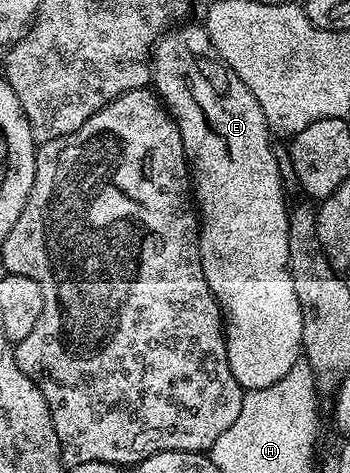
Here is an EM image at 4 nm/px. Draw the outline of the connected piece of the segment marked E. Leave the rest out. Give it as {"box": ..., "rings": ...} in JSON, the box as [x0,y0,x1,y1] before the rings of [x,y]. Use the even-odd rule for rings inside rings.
{"box":[151,25,303,391],"rings":[[[204,25],[180,26],[162,34],[153,48],[151,86],[173,115],[183,140],[199,211],[201,271],[221,305],[229,367],[242,391],[271,388],[302,357],[303,340],[303,312],[299,312],[299,296],[295,296],[287,260],[290,207],[285,206],[281,166],[269,143],[270,128],[247,84],[217,55]]]}

